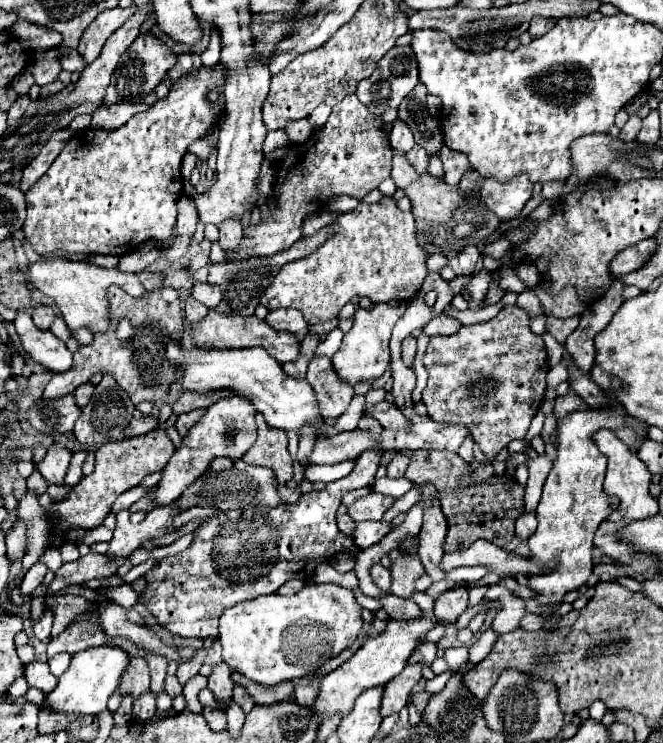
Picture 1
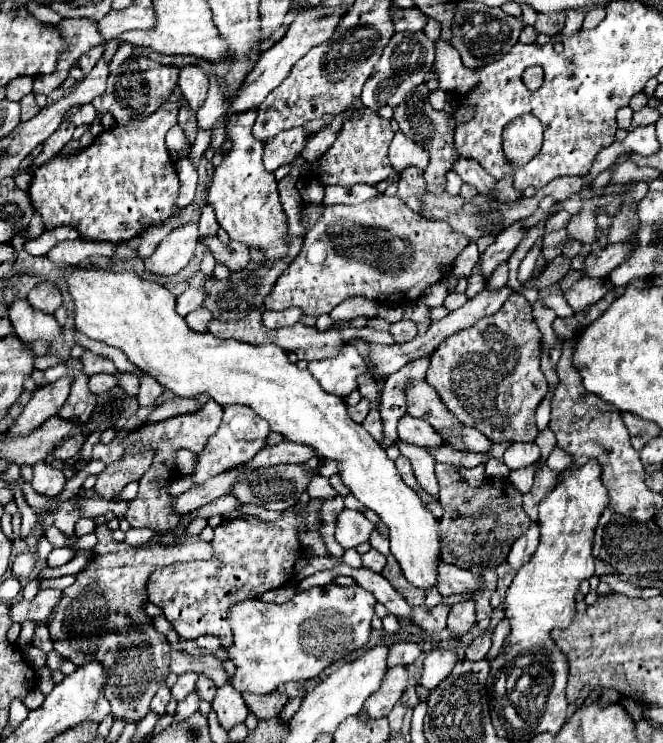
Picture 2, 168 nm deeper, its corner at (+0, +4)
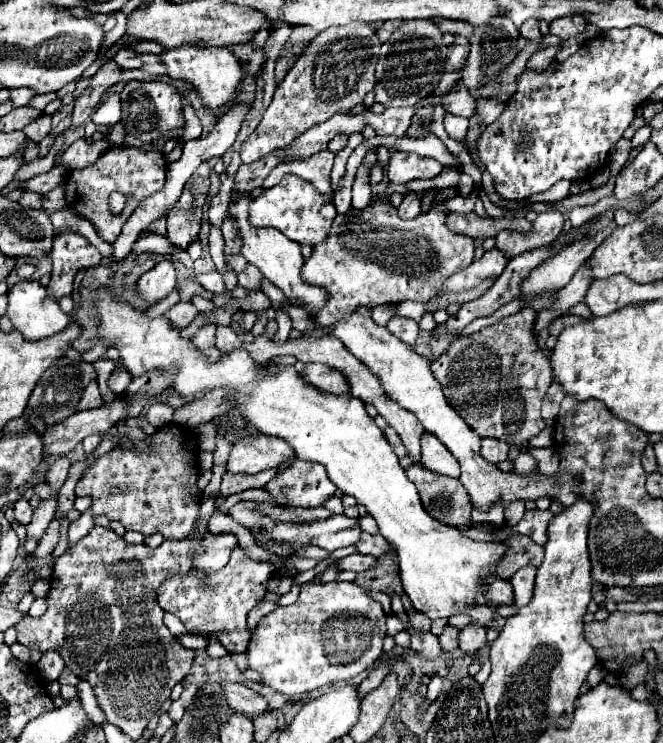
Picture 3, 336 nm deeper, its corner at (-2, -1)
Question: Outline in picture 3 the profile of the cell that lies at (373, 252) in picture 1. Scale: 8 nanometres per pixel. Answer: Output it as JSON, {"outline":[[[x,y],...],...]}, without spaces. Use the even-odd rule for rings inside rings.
{"outline":[[[374,202],[364,210],[352,208],[348,214],[338,214],[332,224],[328,242],[316,246],[302,268],[304,282],[326,288],[330,296],[328,304],[316,314],[320,316],[316,318],[316,322],[320,322],[320,326],[330,326],[332,322],[348,318],[358,306],[372,310],[382,304],[400,304],[406,300],[428,302],[430,298],[434,298],[446,278],[464,270],[474,260],[474,240],[448,230],[448,214],[448,210],[432,208],[430,212],[414,220],[402,220],[398,218],[396,208],[390,202]]]}

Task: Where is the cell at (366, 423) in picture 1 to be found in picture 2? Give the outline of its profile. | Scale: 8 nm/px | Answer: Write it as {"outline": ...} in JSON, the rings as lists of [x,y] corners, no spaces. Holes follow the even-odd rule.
{"outline":[[[370,409],[368,411],[368,415],[366,415],[366,419],[364,419],[364,423],[362,423],[362,427],[376,439],[376,441],[380,441],[382,437],[382,423],[380,423],[380,415],[378,415],[378,411],[374,411],[374,409]]]}

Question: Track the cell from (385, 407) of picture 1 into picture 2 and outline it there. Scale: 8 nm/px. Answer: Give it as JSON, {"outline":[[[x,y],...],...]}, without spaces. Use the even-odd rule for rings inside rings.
{"outline":[[[410,415],[400,417],[398,437],[404,443],[412,443],[412,445],[420,445],[420,447],[438,447],[438,445],[442,445],[434,427],[426,419],[414,419]]]}

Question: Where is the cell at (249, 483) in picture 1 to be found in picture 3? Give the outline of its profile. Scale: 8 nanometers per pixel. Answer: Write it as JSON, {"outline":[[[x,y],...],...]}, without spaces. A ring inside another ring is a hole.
{"outline":[[[294,460],[282,474],[274,476],[264,490],[286,506],[316,508],[336,494],[336,486],[318,462]]]}

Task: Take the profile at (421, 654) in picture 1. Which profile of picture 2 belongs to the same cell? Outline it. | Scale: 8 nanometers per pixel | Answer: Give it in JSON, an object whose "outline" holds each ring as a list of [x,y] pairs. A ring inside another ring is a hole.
{"outline":[[[396,643],[396,645],[390,645],[388,667],[410,665],[410,663],[414,663],[418,659],[420,653],[422,653],[422,647],[418,643]]]}

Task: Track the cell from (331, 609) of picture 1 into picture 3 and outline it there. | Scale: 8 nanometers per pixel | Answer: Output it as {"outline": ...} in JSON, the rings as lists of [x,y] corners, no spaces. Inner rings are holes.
{"outline":[[[354,582],[302,584],[298,602],[280,606],[260,620],[248,644],[250,668],[262,674],[262,684],[300,698],[336,680],[348,680],[368,670],[380,656],[386,638],[386,614],[364,588]]]}

